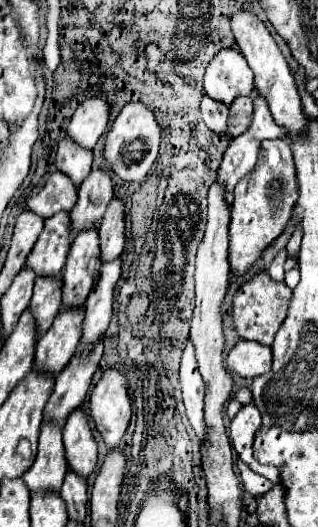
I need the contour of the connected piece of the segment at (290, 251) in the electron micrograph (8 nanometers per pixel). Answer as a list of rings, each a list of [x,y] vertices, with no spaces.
[[[299,225],[295,227],[295,233],[293,233],[293,237],[289,239],[289,243],[287,243],[287,257],[297,257],[297,253],[299,253],[299,243],[301,243],[301,229],[299,229]]]

